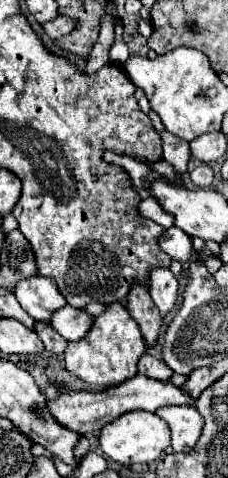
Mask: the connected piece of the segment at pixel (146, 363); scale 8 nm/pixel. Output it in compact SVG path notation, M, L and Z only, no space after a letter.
M147 351L139 357L139 373L145 377L151 377L151 379L159 379L159 381L173 375L173 371L161 359L149 355Z

